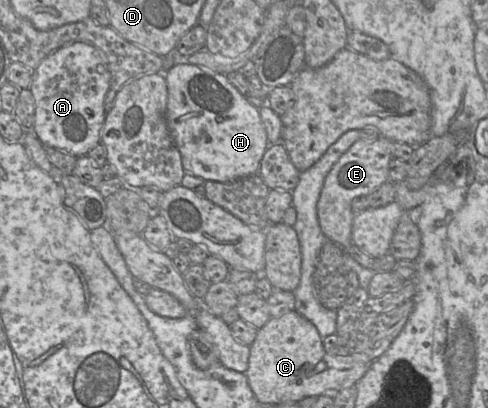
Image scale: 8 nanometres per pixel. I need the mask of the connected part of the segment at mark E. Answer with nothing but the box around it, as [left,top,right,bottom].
[317,136,394,248]

